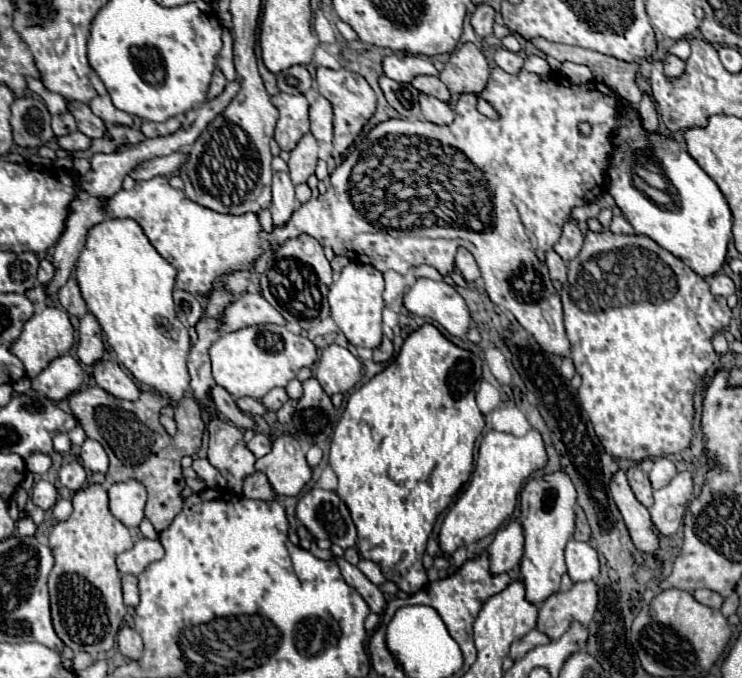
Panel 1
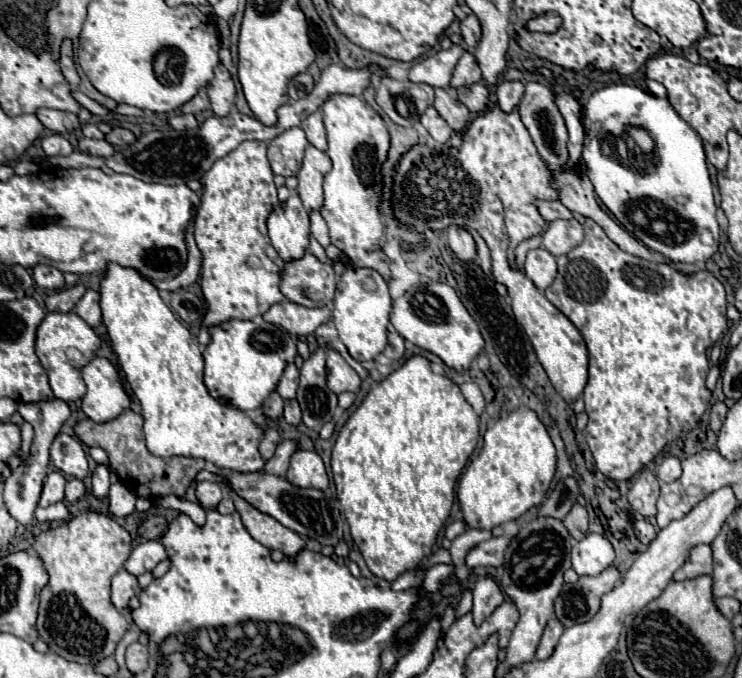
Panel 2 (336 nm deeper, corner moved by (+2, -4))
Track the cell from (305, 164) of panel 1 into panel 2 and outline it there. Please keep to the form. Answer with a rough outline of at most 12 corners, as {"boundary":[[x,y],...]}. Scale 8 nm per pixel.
{"boundary":[[308,145],[296,175],[306,211],[322,209],[322,181],[332,169],[324,151]]}

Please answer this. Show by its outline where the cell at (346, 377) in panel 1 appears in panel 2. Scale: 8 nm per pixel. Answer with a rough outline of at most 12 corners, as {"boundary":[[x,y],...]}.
{"boundary":[[336,349],[328,351],[328,387],[356,393],[360,377]]}

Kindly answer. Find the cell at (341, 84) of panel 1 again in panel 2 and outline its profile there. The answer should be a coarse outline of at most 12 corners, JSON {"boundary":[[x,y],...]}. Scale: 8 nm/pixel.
{"boundary":[[360,97],[322,105],[330,239],[390,281],[382,165],[390,135]]}

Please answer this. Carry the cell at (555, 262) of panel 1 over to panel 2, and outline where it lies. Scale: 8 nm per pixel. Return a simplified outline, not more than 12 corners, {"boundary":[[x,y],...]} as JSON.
{"boundary":[[544,247],[528,251],[526,277],[544,291],[556,277],[556,257]]}

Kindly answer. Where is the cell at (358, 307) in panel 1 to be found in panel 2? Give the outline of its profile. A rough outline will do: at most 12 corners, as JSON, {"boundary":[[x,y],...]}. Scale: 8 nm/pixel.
{"boundary":[[373,269],[338,277],[332,323],[356,361],[386,347],[388,285]]}

